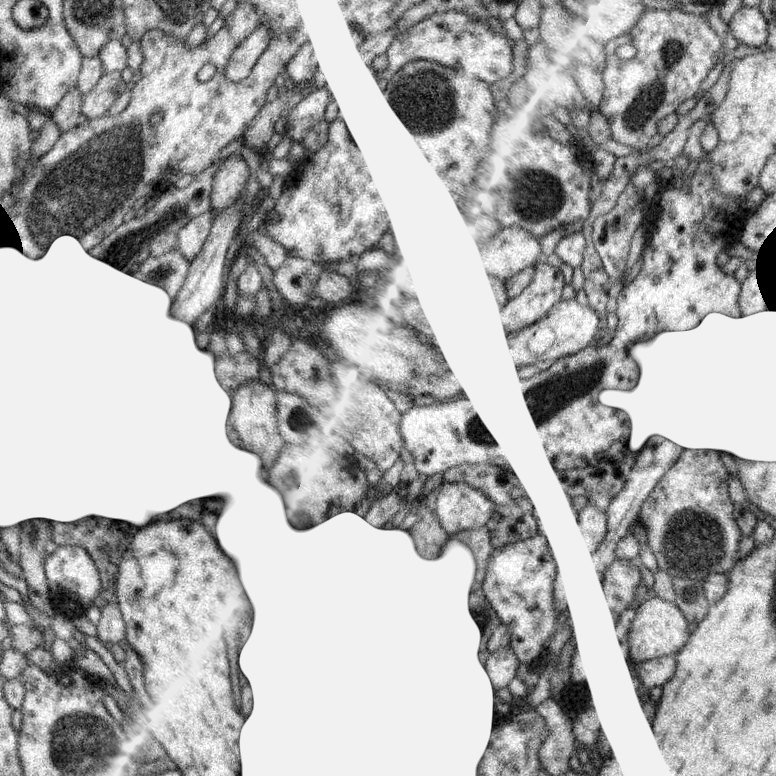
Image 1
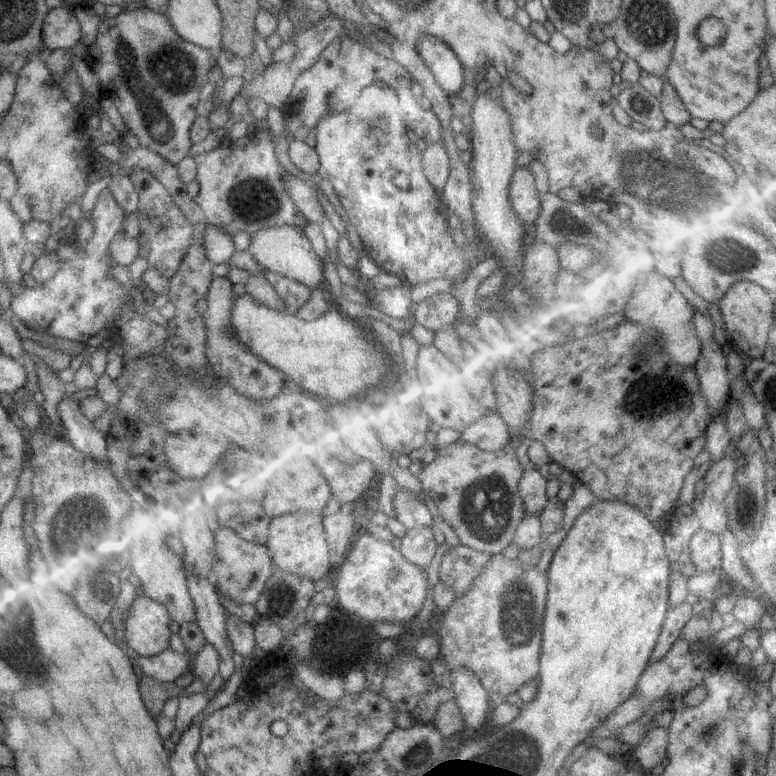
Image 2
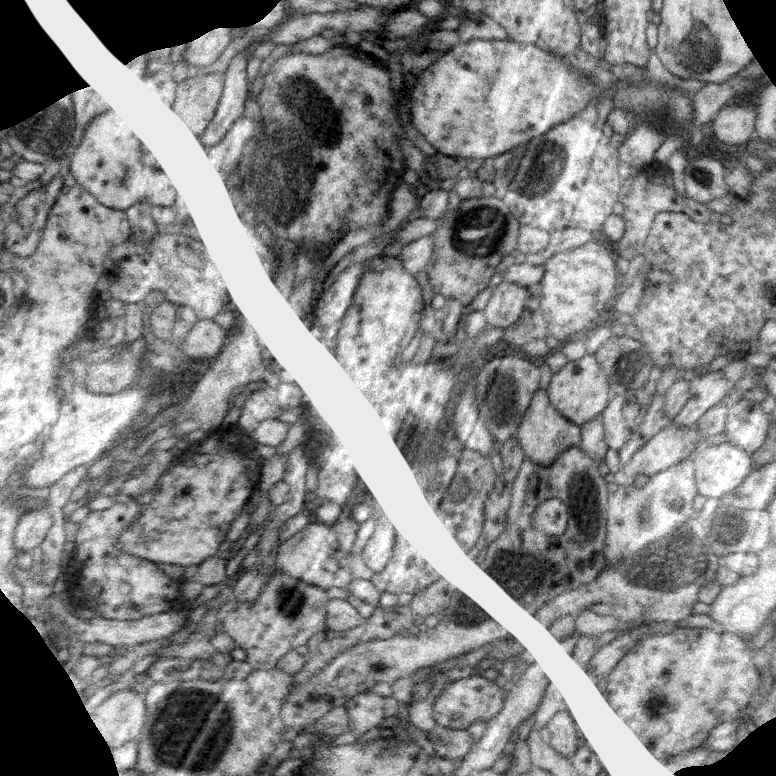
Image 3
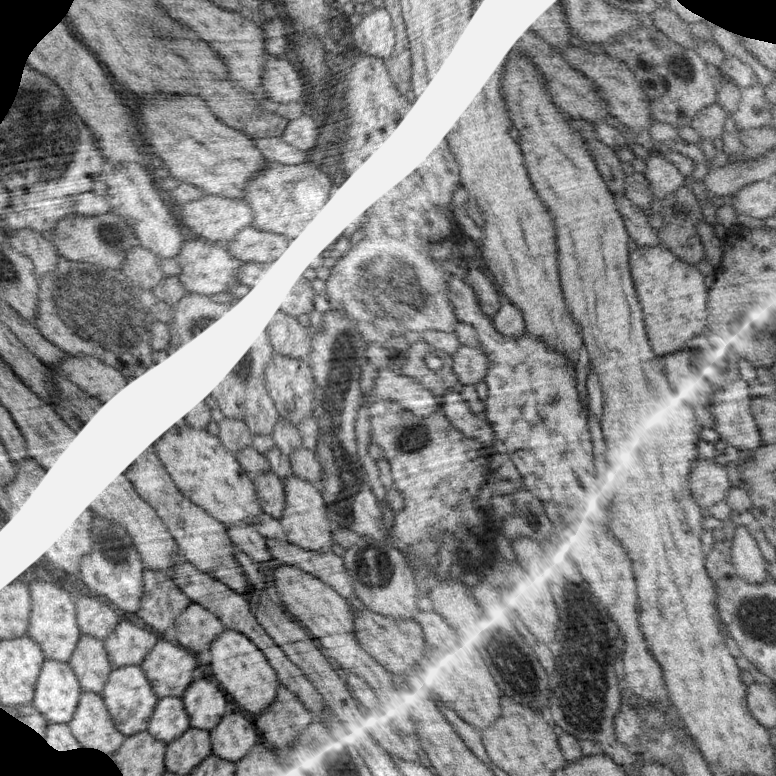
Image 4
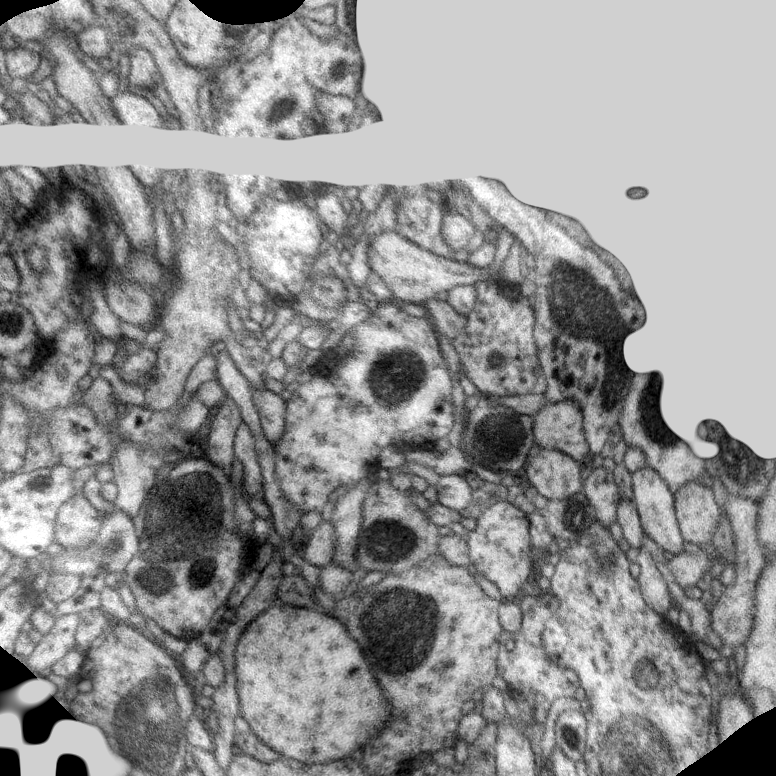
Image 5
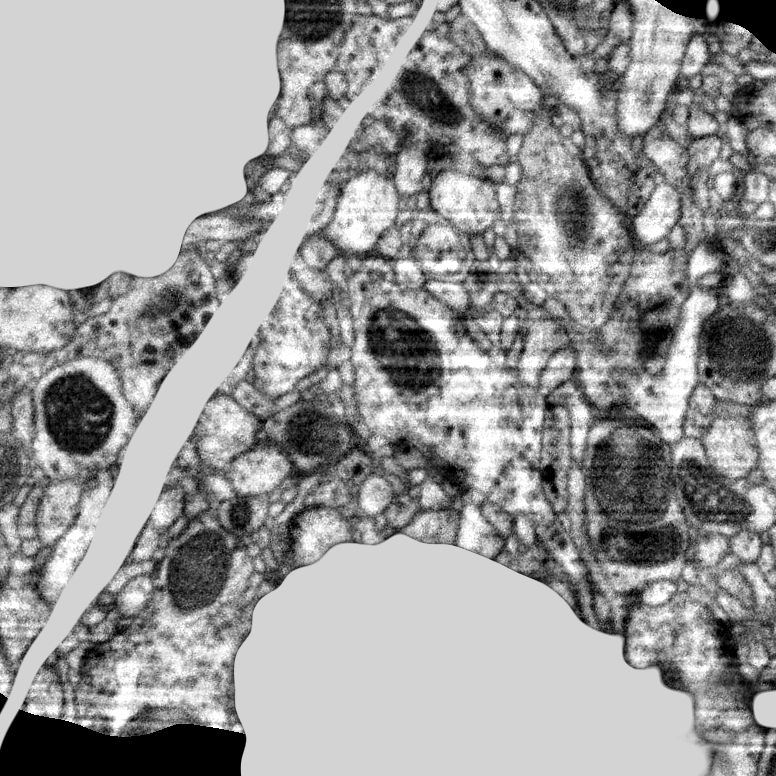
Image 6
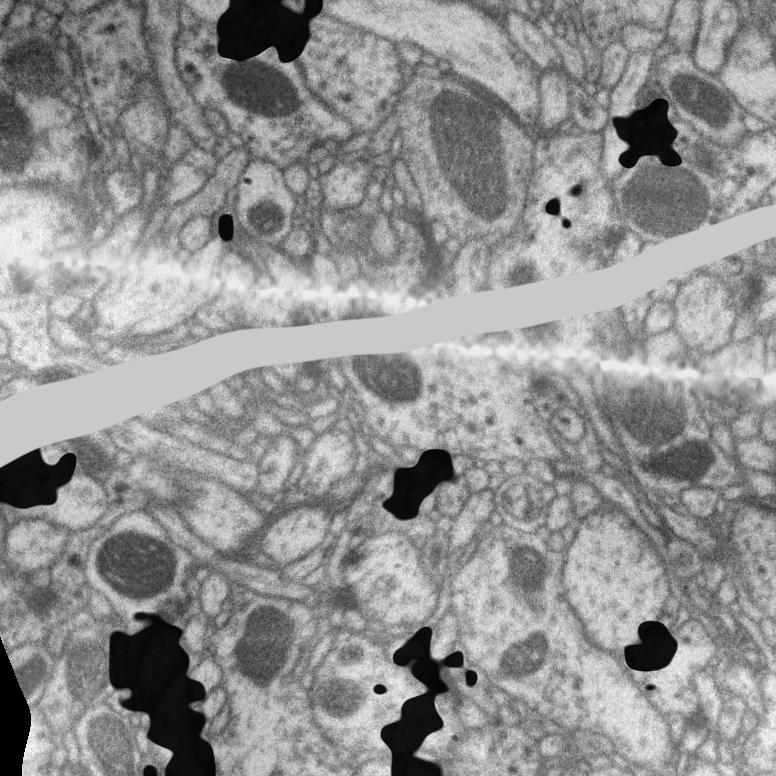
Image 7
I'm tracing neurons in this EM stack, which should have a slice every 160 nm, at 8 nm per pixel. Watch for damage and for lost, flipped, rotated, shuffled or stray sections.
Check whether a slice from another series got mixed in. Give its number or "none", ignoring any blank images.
4

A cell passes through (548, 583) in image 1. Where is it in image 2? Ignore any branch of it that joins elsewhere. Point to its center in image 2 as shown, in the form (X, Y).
(241, 570)

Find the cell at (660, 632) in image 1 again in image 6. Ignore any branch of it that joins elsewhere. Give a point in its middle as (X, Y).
(59, 510)

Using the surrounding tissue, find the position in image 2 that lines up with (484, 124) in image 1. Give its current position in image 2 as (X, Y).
(317, 142)

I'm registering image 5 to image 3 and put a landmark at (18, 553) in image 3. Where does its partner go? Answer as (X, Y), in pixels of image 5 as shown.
(146, 67)

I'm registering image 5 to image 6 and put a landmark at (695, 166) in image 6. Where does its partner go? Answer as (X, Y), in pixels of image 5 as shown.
(63, 233)

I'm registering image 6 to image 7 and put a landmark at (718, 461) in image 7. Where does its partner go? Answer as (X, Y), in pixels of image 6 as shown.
(685, 560)

